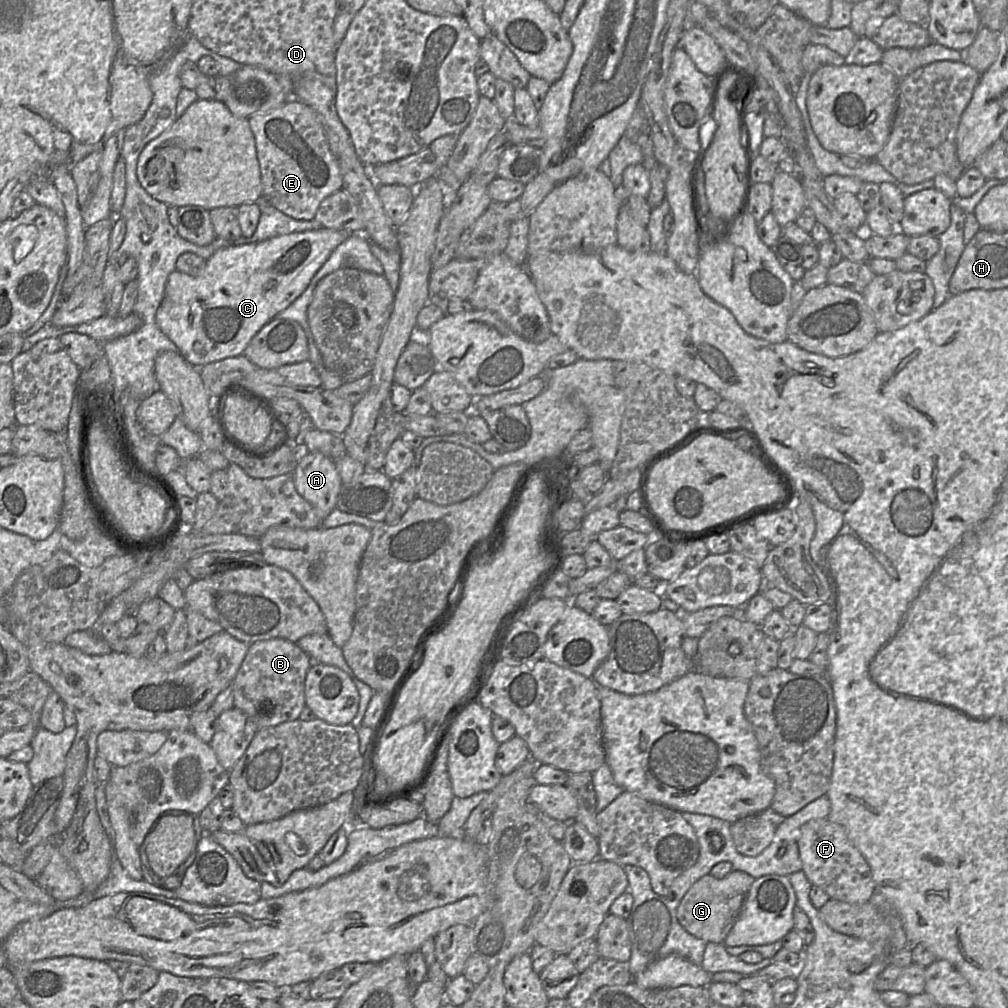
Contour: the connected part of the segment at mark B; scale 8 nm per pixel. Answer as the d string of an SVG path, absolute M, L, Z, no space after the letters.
M273 638L251 644L233 680L234 707L251 718L258 730L297 720L305 707L305 679L311 665L310 657L288 640Z

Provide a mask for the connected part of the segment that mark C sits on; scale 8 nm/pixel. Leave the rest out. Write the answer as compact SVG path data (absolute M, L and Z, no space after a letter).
M321 227L261 242L224 246L206 261L206 268L200 276L190 276L177 269L170 273L165 284L164 297L156 311L156 323L194 368L240 356L250 340L305 291L313 276L349 234L347 231Z

